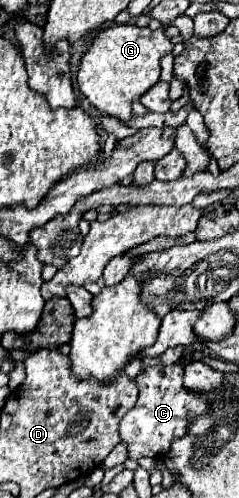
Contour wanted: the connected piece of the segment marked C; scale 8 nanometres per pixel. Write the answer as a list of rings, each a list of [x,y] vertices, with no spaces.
[[[165,365],[165,367],[149,367],[143,369],[135,383],[139,387],[139,399],[129,411],[119,427],[121,441],[127,445],[129,459],[141,457],[167,457],[171,443],[187,435],[189,425],[195,417],[207,415],[211,405],[205,393],[193,393],[183,385],[183,367],[181,365]]]

